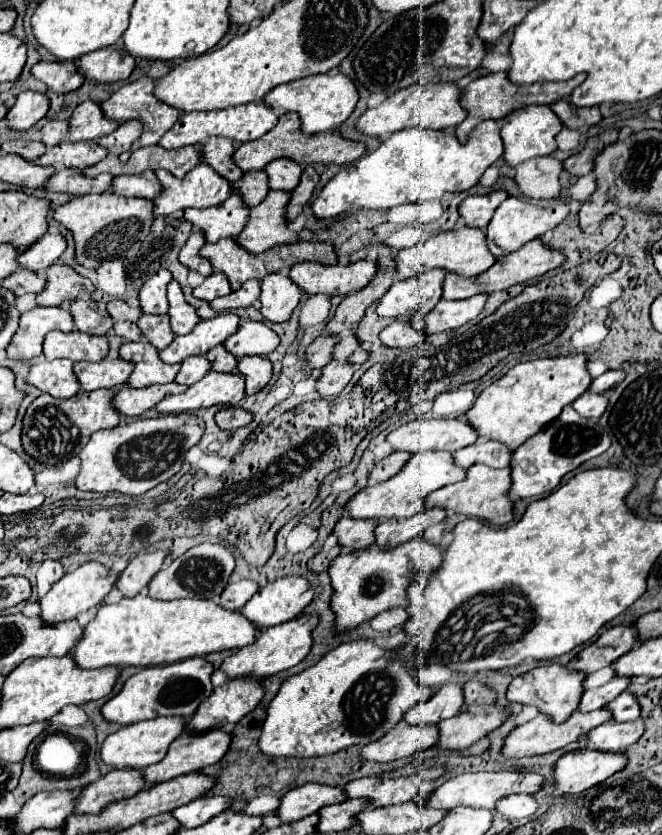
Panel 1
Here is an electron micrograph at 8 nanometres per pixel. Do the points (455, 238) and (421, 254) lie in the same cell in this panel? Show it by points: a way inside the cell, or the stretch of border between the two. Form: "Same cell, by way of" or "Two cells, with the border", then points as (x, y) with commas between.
Same cell, by way of (438, 241)

